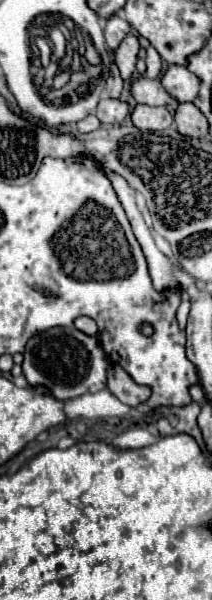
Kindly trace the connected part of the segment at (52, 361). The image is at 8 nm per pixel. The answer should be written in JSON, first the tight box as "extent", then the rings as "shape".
{"extent":[23,327,107,399],"shape":[[[53,327],[51,331],[43,331],[43,335],[35,335],[23,355],[23,375],[29,385],[45,385],[57,399],[75,399],[83,393],[101,391],[107,385],[105,351],[97,337],[83,335],[75,327]]]}

